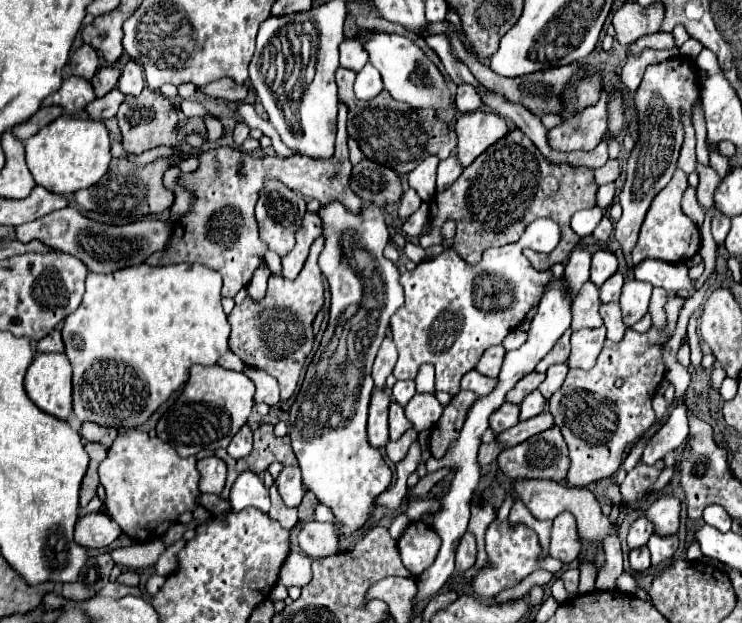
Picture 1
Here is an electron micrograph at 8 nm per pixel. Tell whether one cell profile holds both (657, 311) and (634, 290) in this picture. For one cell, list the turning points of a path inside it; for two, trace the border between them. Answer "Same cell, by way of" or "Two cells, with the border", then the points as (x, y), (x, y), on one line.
Two cells, with the border (649, 314), (649, 302), (651, 299), (651, 294), (653, 293), (653, 288)

